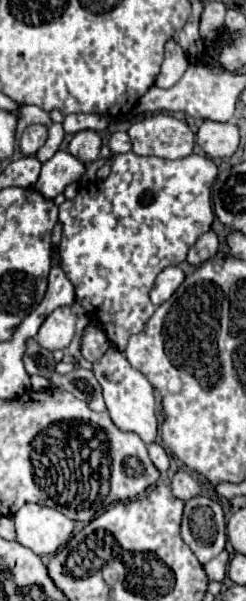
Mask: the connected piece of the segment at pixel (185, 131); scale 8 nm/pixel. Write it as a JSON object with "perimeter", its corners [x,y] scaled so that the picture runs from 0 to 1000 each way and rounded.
{"perimeter":[[[667,188],[553,201],[520,215],[520,225],[537,235],[537,255],[553,258],[740,265],[789,248],[789,221],[764,205]]]}

